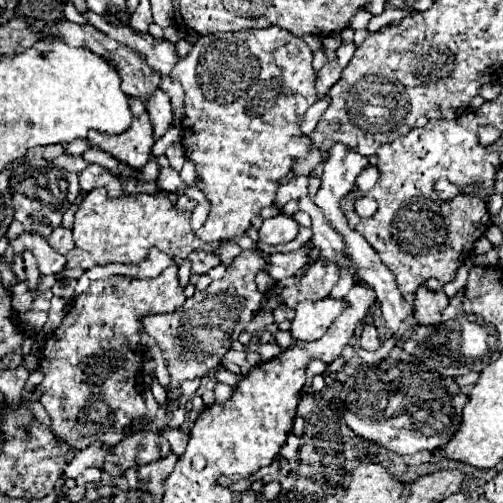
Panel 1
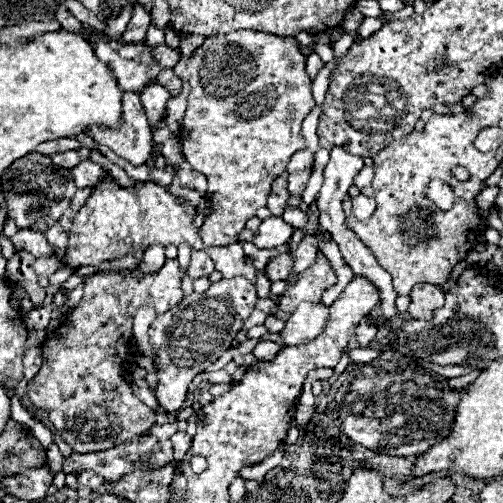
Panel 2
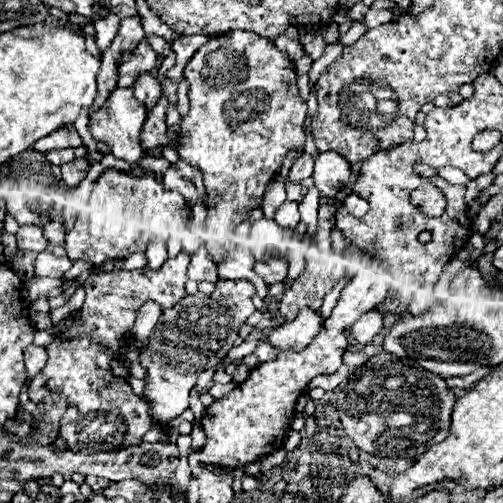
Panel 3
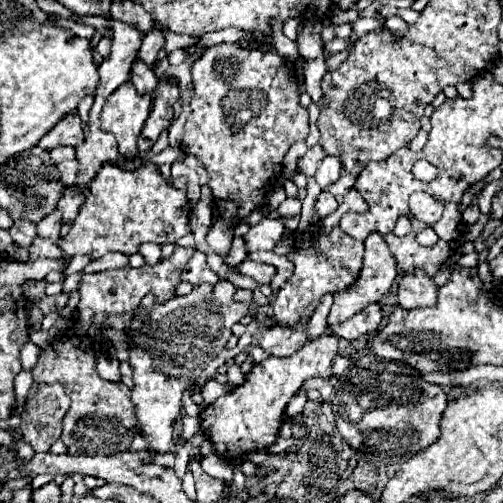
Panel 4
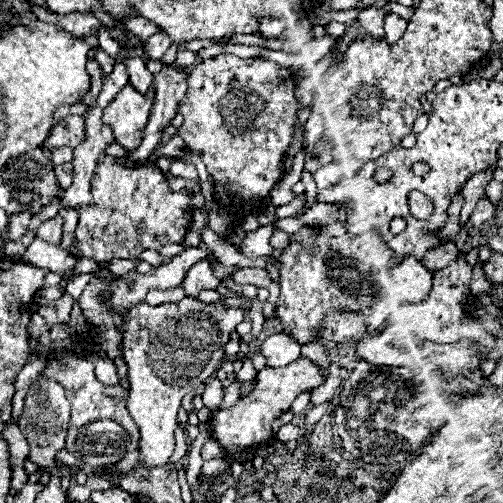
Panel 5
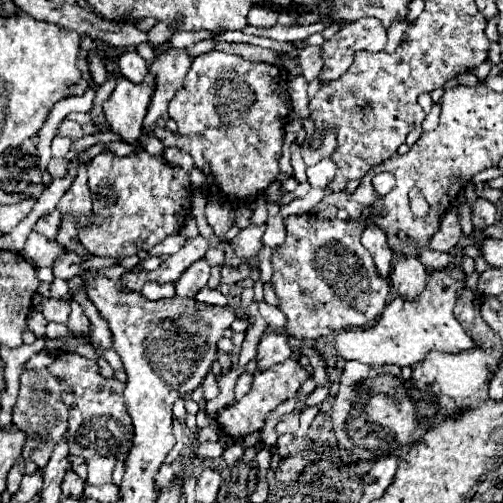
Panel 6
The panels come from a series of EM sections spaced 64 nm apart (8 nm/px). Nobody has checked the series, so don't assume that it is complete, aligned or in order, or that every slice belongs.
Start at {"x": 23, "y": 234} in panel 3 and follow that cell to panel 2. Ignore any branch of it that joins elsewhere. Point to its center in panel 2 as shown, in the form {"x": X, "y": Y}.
{"x": 33, "y": 242}

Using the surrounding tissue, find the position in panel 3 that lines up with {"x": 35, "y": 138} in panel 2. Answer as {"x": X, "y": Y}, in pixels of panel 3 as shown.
{"x": 31, "y": 138}

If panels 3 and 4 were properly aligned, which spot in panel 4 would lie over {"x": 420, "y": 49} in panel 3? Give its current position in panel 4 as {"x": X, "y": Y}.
{"x": 424, "y": 49}

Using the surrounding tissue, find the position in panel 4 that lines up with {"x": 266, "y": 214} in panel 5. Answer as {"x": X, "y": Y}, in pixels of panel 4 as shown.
{"x": 264, "y": 209}

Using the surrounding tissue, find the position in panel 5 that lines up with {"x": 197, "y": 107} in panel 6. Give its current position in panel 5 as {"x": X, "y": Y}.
{"x": 199, "y": 112}

